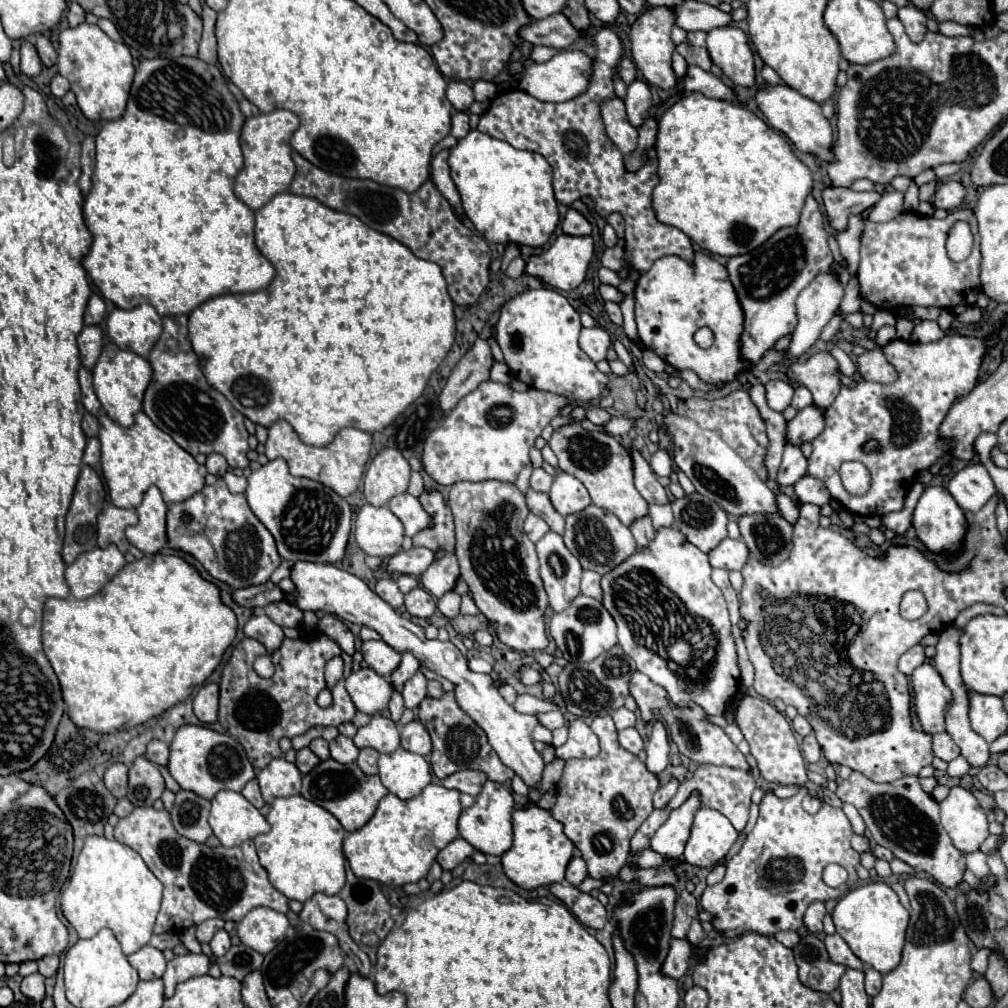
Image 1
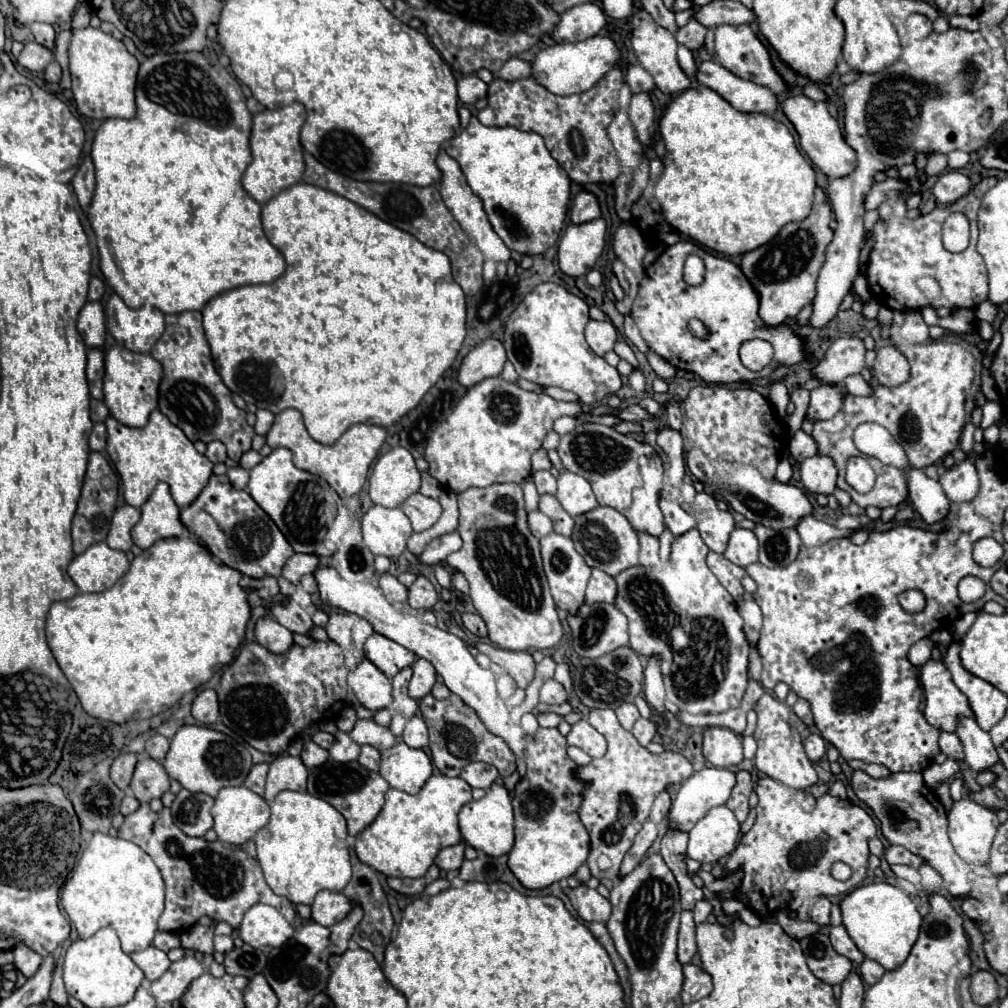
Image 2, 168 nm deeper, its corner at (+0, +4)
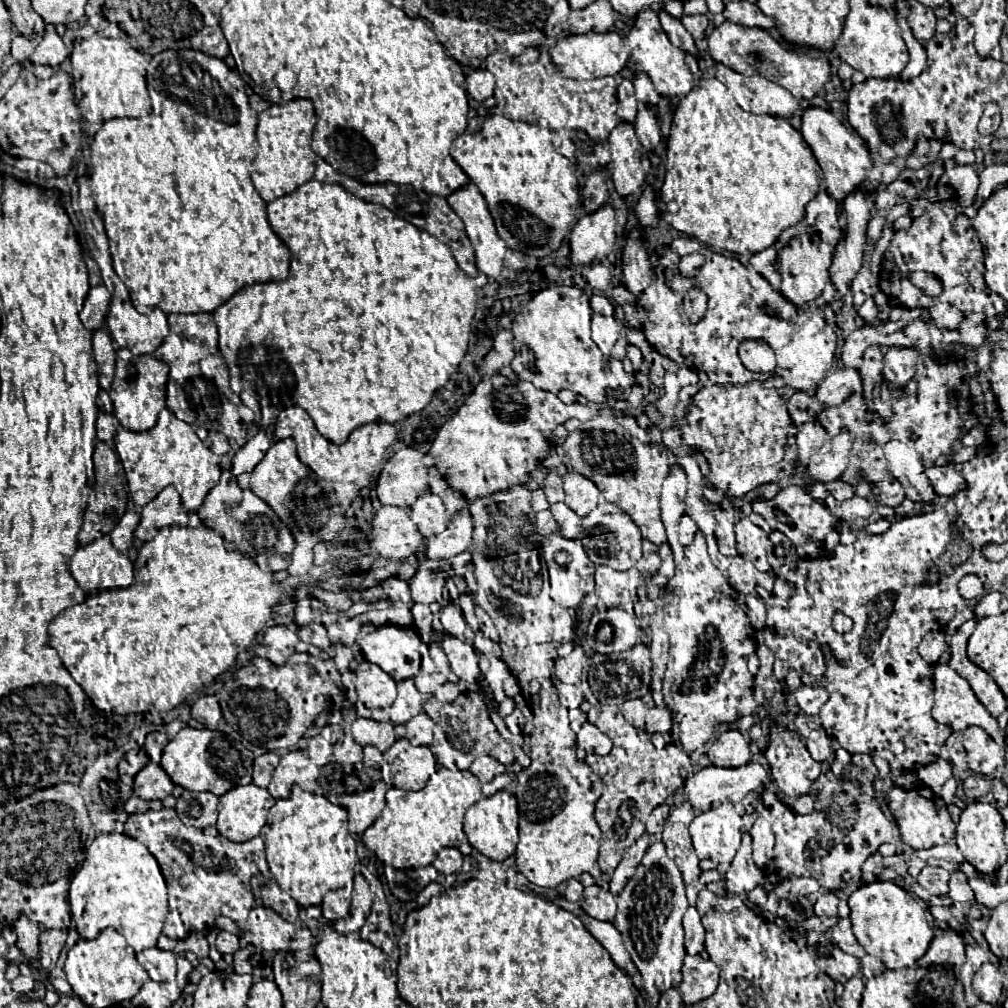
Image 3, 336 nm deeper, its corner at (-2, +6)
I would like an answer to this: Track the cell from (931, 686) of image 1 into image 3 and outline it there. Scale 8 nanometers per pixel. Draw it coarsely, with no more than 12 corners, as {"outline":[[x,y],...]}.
{"outline":[[934,665],[934,721],[1004,745],[996,719],[952,665]]}

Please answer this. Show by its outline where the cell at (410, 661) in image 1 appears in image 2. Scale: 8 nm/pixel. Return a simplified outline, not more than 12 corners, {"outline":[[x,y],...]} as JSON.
{"outline":[[412,669],[392,677],[392,709],[406,719],[418,711],[418,701],[408,695]]}

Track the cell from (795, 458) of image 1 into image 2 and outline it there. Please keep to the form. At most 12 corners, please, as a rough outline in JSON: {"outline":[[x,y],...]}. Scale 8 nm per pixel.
{"outline":[[802,429],[790,441],[790,455],[800,463],[818,453],[812,435]]}

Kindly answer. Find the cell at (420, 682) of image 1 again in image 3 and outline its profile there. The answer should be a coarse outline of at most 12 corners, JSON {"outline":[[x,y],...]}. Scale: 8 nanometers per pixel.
{"outline":[[430,645],[412,681],[422,695],[446,683],[450,667],[442,651]]}

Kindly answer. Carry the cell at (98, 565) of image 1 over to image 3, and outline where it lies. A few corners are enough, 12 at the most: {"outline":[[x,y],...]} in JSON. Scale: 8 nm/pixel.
{"outline":[[110,537],[72,557],[88,591],[128,587],[134,567]]}

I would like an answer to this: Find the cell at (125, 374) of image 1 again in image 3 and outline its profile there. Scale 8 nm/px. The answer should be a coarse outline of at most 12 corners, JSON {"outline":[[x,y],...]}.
{"outline":[[118,349],[112,393],[124,427],[166,407],[166,363]]}

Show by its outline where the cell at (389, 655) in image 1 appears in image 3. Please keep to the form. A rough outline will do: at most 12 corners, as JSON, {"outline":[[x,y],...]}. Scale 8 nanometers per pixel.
{"outline":[[382,625],[360,639],[364,657],[402,681],[420,669],[414,629]]}

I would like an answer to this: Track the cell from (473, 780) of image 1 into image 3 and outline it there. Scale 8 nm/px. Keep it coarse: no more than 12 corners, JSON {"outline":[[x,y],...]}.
{"outline":[[488,755],[470,765],[480,783],[502,775],[506,767]]}

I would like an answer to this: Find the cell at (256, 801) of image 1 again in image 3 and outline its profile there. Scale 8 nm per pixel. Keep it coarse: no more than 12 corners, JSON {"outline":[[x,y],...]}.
{"outline":[[276,753],[256,757],[252,783],[268,787],[278,765]]}

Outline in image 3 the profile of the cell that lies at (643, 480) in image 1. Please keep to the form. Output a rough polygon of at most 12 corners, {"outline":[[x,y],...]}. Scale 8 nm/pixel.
{"outline":[[684,515],[678,523],[678,543],[686,547],[694,535],[694,521]]}

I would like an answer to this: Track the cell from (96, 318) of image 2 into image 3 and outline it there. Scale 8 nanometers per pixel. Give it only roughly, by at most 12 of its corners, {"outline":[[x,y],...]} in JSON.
{"outline":[[92,287],[80,321],[86,329],[102,327],[110,293]]}

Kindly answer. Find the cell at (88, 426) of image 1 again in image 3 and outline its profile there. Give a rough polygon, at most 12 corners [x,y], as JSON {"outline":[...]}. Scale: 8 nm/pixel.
{"outline":[[108,391],[98,393],[98,409],[114,415],[114,401]]}

